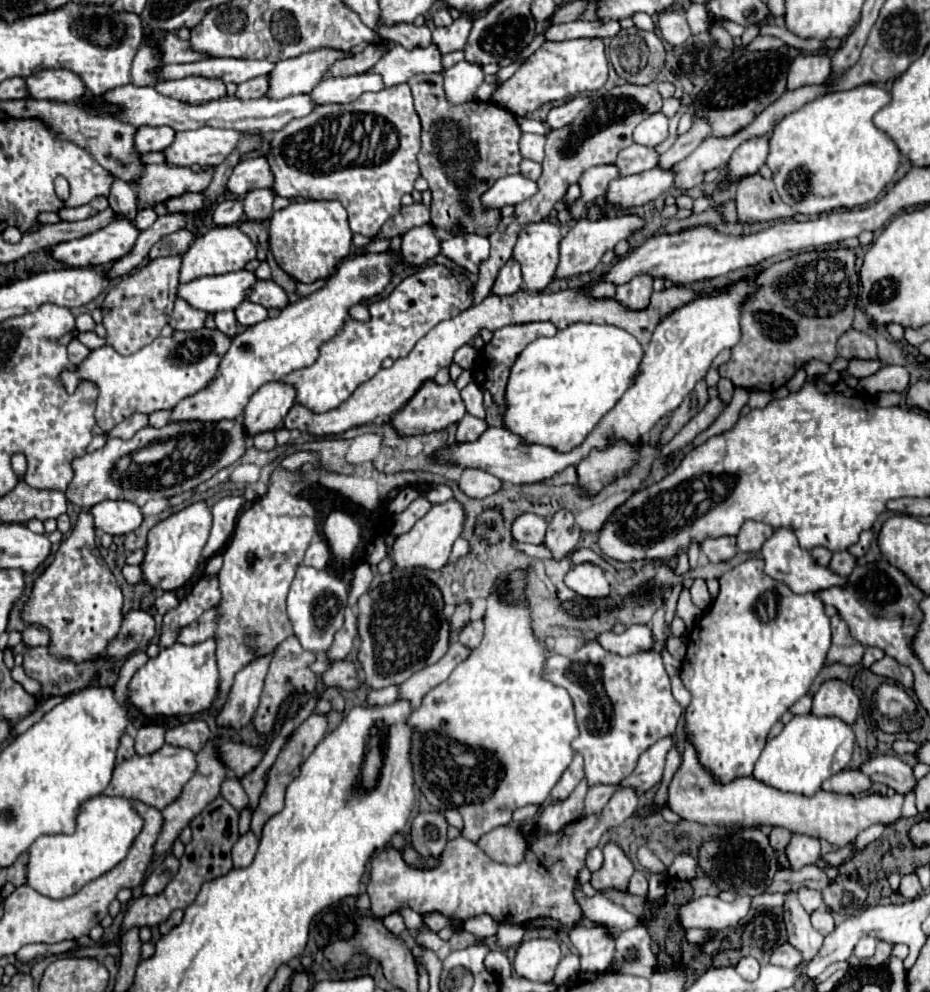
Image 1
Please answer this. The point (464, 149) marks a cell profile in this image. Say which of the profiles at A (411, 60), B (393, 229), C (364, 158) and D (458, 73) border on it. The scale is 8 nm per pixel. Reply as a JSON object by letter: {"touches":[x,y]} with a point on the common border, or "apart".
{"A":{"touches":[422,72]},"B":{"touches":[430,215]},"C":{"touches":[421,127]},"D":{"touches":[447,99]}}

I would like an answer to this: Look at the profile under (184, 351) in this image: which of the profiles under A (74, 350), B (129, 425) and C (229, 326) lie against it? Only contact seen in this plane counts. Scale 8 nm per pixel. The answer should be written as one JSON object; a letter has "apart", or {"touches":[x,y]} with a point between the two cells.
{"A":{"touches":[82,359]},"B":{"touches":[125,419]},"C":{"touches":[223,334]}}

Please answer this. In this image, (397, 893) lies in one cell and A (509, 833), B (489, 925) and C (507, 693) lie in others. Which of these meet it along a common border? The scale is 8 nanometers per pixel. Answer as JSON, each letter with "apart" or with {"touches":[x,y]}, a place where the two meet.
{"A":{"touches":[502,863]},"B":{"touches":[481,914]},"C":{"touches":[467,838]}}

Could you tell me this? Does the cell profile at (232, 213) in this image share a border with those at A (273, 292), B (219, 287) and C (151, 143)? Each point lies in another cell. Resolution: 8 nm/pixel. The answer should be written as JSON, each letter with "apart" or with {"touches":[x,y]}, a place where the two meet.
{"A":"apart","B":"apart","C":"apart"}

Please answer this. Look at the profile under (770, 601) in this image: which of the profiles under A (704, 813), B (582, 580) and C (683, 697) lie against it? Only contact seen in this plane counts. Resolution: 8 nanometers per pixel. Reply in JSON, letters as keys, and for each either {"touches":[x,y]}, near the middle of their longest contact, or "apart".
{"A":{"touches":[710,771]},"B":"apart","C":{"touches":[686,690]}}

